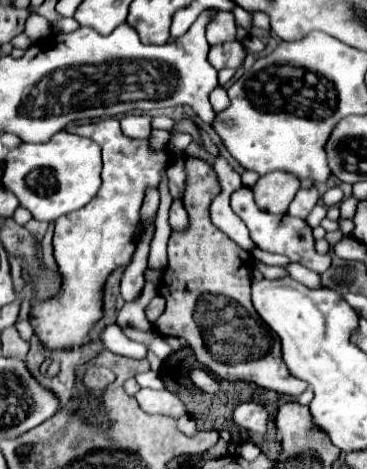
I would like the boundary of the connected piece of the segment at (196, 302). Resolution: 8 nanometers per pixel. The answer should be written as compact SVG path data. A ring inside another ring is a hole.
M185 157L185 175L183 203L189 211L191 227L183 233L171 233L167 249L169 265L159 285L159 295L165 297L167 307L155 321L155 329L165 337L183 337L197 361L219 379L223 379L223 375L233 375L233 379L227 381L251 381L283 395L301 395L307 383L289 373L281 357L279 337L251 305L249 275L253 257L211 223L209 205L221 193L215 169L203 159Z

